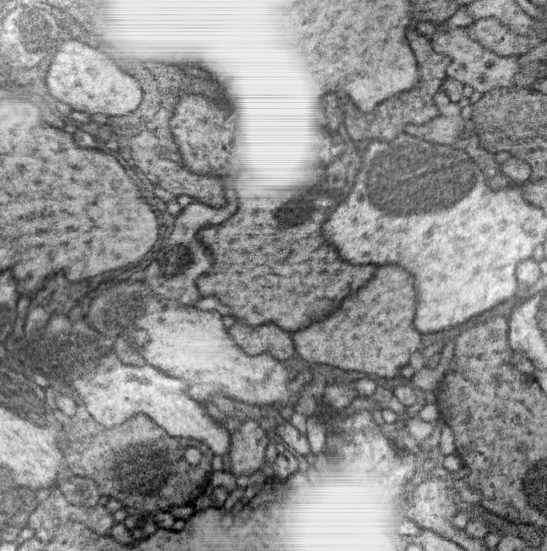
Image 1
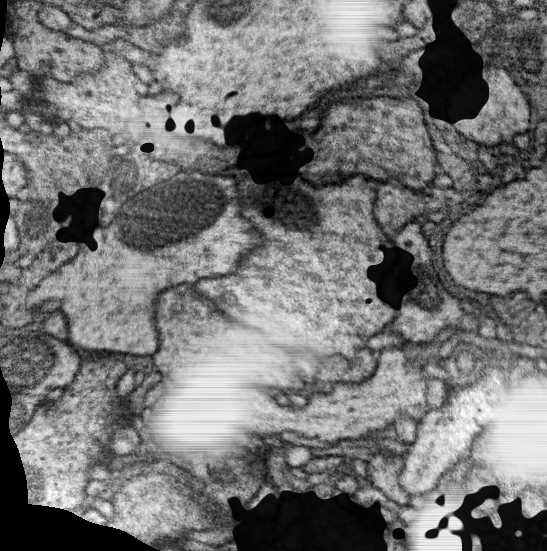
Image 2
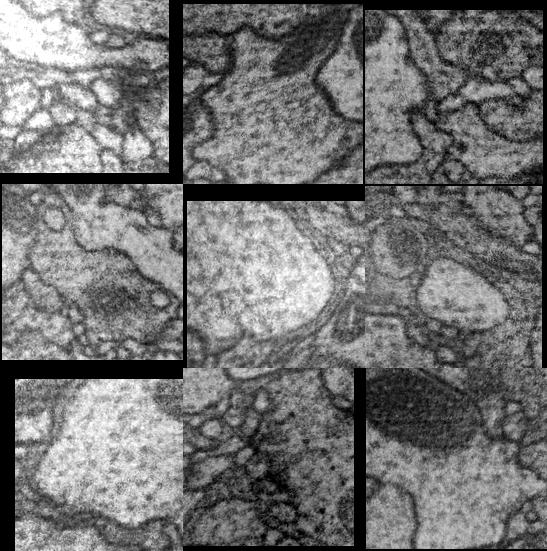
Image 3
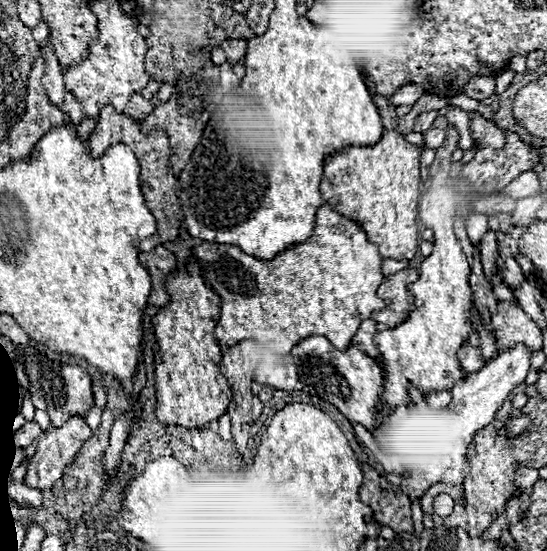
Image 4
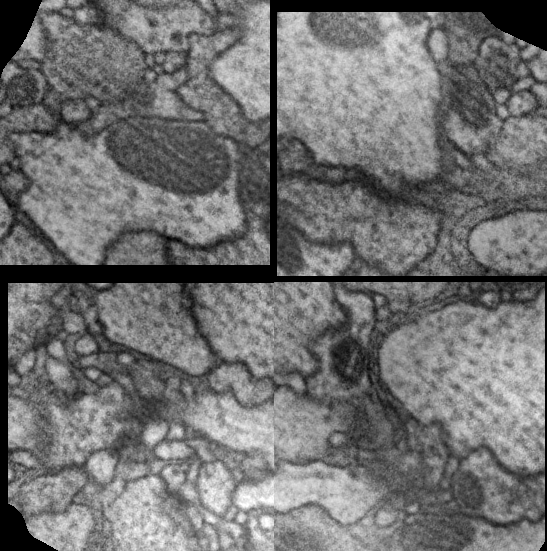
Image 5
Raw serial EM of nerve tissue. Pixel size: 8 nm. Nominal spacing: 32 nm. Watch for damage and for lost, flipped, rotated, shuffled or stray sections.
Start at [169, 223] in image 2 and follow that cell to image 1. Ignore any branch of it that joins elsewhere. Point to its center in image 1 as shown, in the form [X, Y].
[403, 201]

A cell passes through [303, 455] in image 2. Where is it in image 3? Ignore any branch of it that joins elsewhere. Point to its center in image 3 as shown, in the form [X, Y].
[108, 92]

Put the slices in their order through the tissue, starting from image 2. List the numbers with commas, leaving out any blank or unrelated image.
2, 4, 3, 5, 1

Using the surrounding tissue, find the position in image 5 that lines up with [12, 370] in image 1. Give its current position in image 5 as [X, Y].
[438, 514]

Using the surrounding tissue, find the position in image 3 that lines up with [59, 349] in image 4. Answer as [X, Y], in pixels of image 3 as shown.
[70, 411]

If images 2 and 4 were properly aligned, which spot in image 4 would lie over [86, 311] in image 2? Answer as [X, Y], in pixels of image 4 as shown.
[311, 44]

